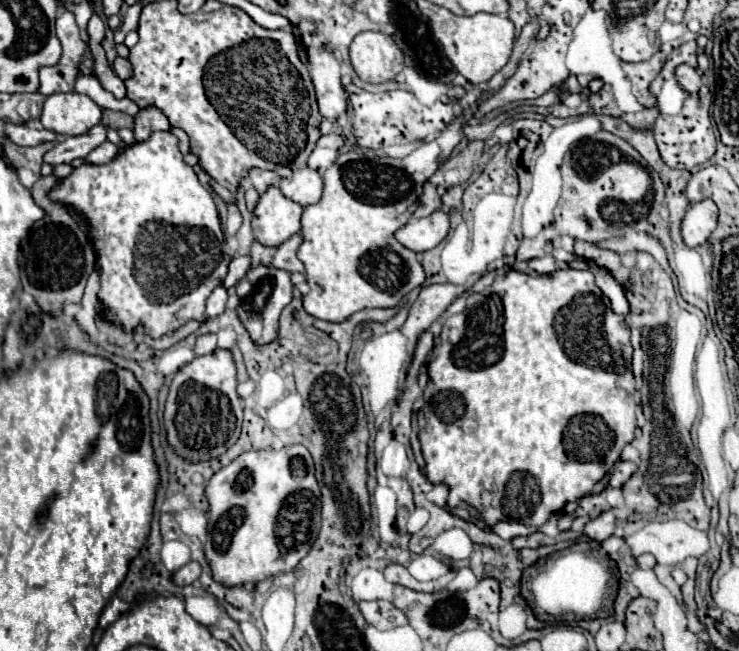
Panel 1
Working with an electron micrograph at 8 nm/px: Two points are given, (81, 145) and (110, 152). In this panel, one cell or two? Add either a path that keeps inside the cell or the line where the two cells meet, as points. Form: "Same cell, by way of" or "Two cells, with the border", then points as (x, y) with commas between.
Two cells, with the border (85, 159), (92, 150), (95, 150), (100, 144), (104, 144), (107, 141)

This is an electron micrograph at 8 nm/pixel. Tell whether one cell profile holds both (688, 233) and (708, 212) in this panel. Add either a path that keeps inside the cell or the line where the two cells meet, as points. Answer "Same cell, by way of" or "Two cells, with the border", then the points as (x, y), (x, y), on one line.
Same cell, by way of (696, 220)

